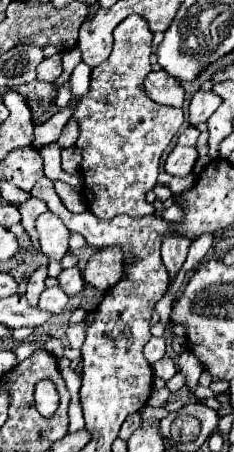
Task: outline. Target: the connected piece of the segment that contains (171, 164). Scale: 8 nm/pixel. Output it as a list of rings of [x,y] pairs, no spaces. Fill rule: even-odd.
[[[176,145],[164,163],[164,171],[174,177],[188,177],[192,173],[196,159],[198,159],[198,153],[194,147]]]

